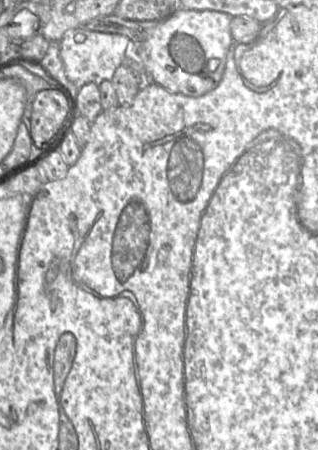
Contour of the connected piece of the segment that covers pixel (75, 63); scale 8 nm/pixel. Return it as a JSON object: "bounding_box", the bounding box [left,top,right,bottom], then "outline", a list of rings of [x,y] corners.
{"bounding_box":[59,28,131,89],"outline":[[[85,28],[68,30],[59,41],[60,56],[67,78],[80,89],[93,82],[99,85],[104,80],[111,81],[117,67],[125,58],[125,50],[131,40],[125,35],[91,31]]]}

